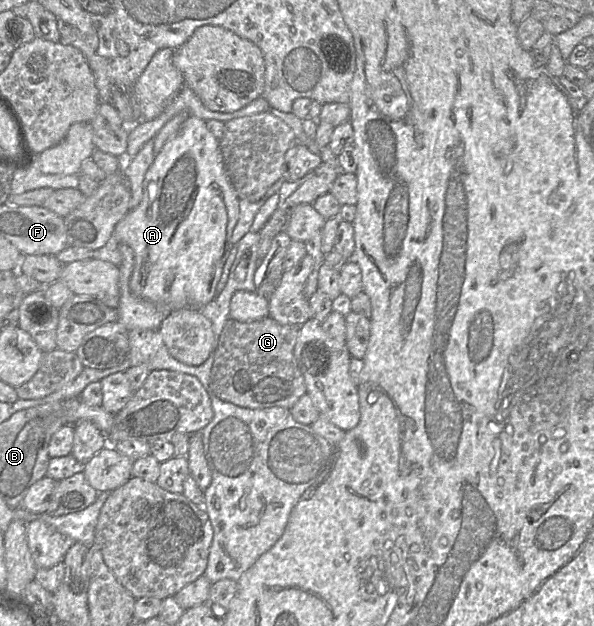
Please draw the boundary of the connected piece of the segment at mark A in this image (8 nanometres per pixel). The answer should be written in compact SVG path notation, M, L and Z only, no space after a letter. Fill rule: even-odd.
M190 115L179 130L168 139L159 153L155 155L153 163L145 174L141 202L135 208L129 210L114 228L113 236L120 243L128 245L134 254L134 266L129 279L131 292L136 296L165 307L171 312L184 308L198 309L213 300L217 283L220 280L225 261L230 253L232 232L239 217L239 199L225 170L219 140L210 132L206 121Z

